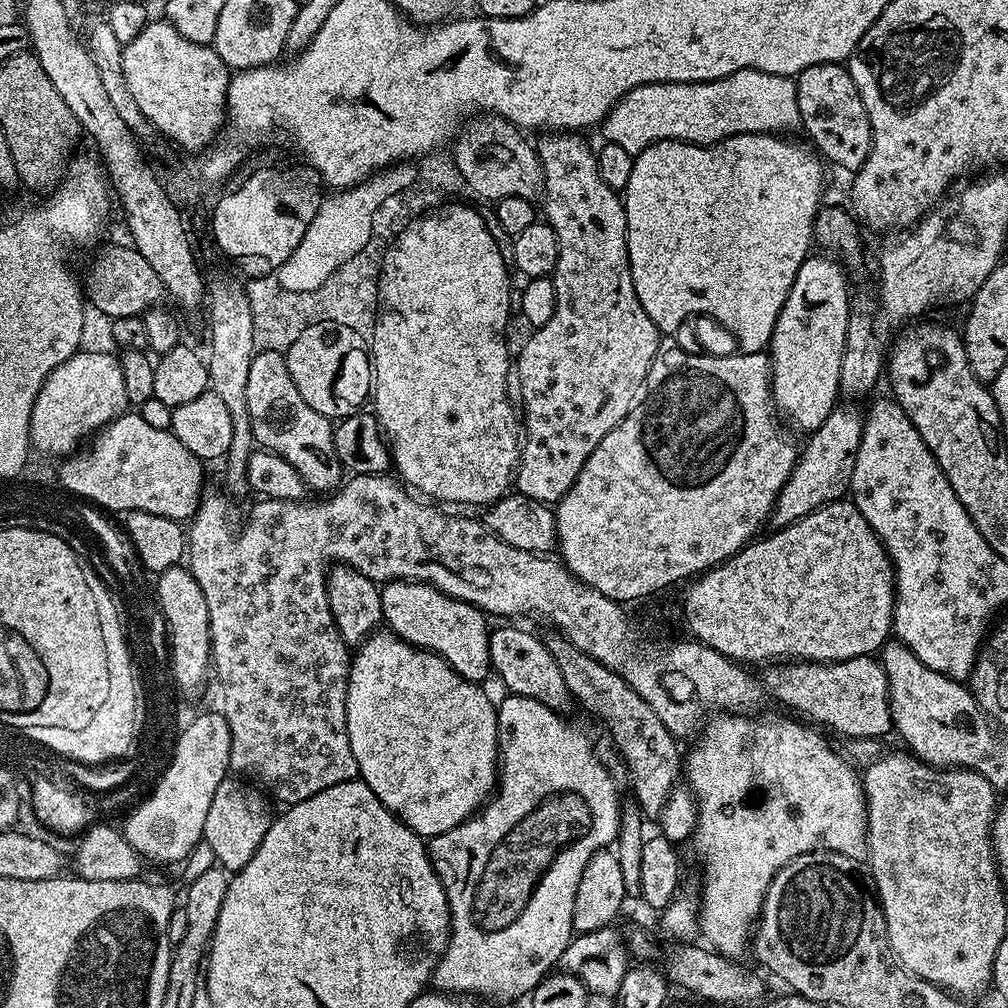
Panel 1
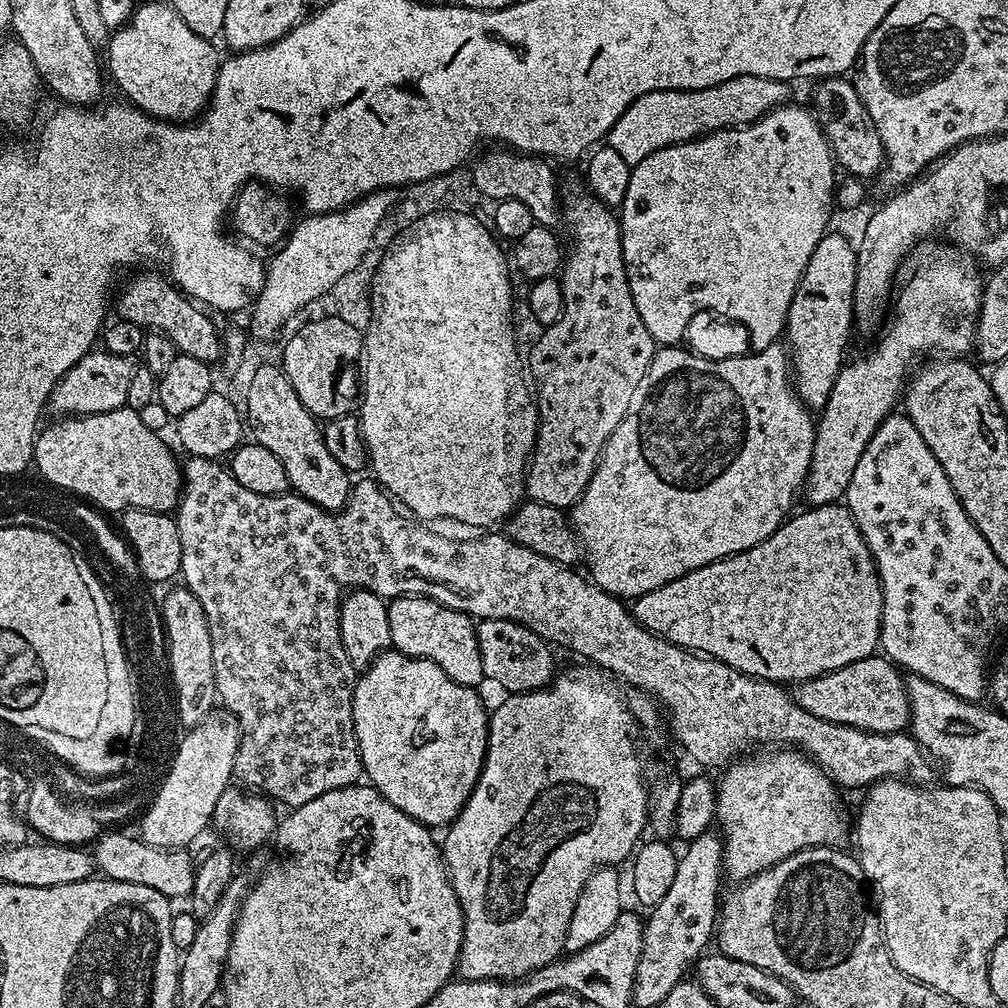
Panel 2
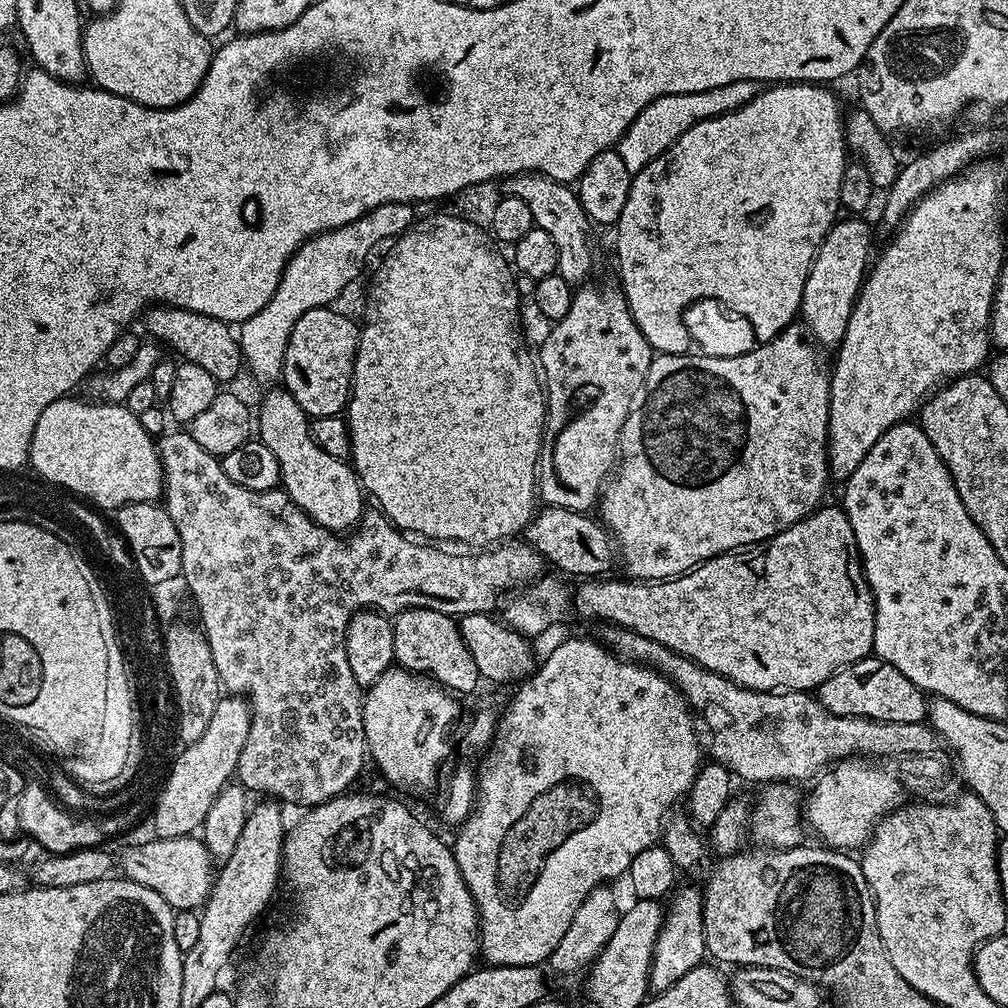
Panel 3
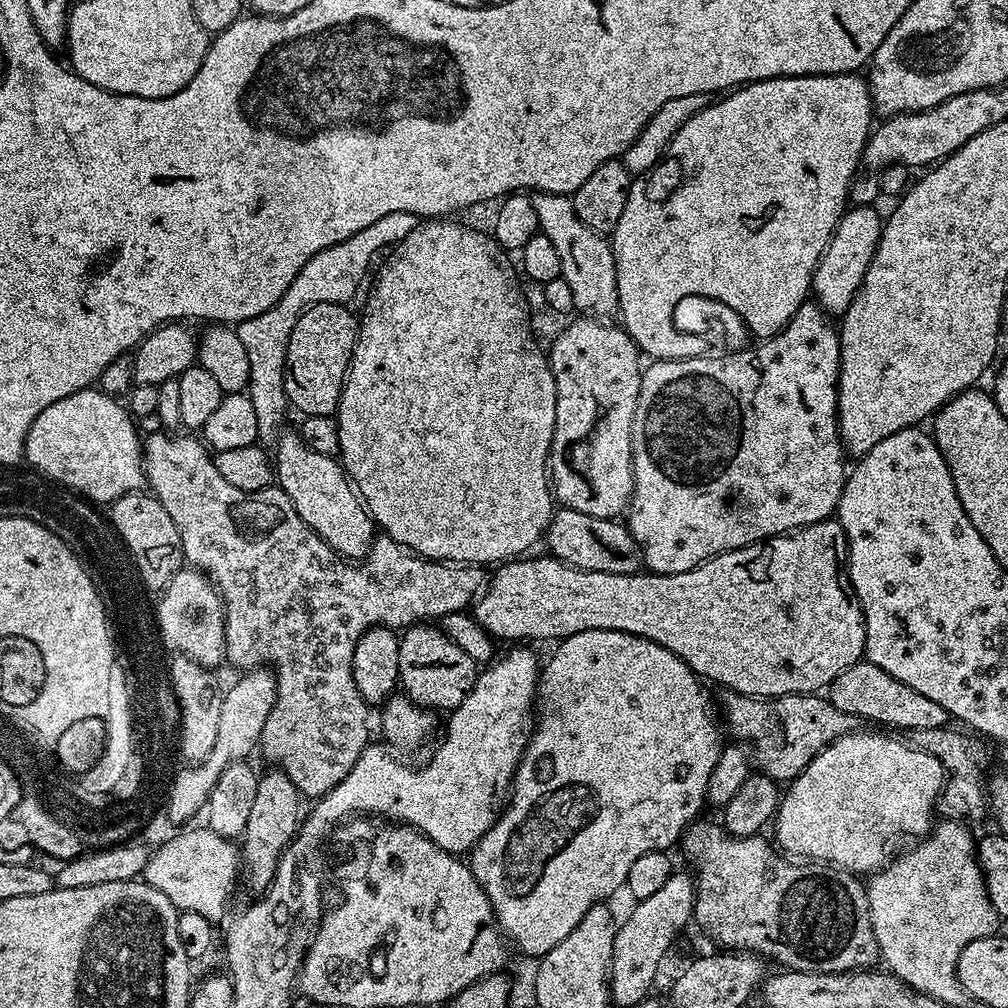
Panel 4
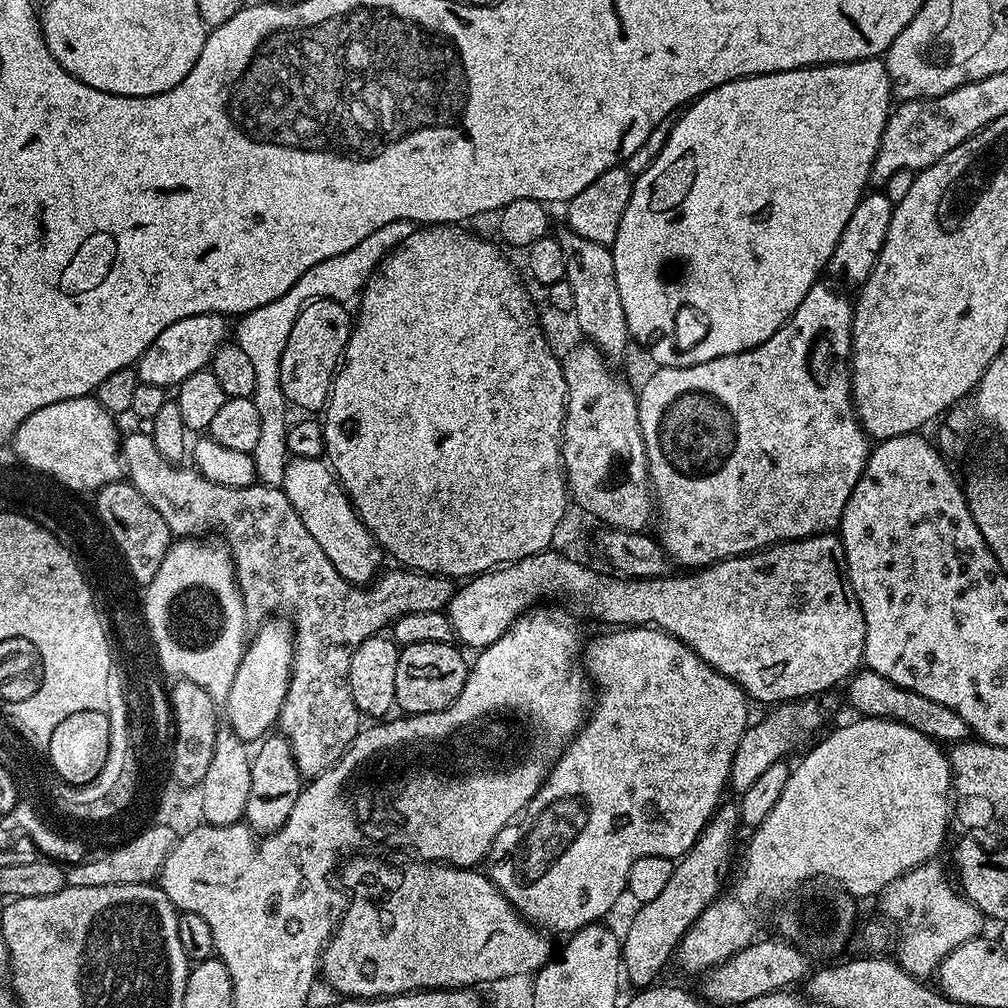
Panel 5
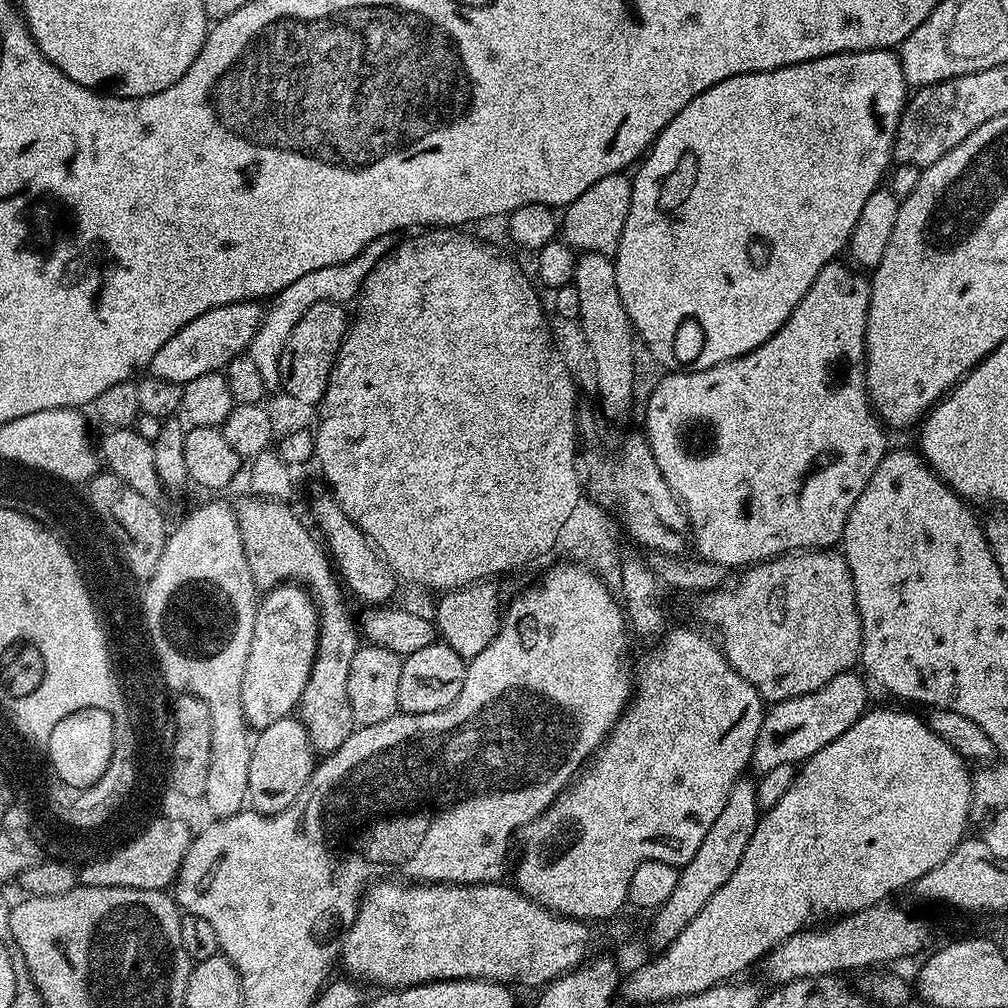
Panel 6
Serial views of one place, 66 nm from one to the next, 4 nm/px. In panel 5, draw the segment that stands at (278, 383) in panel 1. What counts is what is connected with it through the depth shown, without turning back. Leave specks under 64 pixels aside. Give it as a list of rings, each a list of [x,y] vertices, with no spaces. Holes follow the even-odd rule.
[[[291,457],[284,471],[284,493],[290,498],[290,506],[298,510],[302,526],[314,537],[314,542],[322,546],[322,554],[330,558],[330,566],[346,578],[346,582],[367,586],[381,571],[381,549],[372,536],[372,530],[365,526],[356,513],[352,499],[337,481],[336,473],[327,459]]]

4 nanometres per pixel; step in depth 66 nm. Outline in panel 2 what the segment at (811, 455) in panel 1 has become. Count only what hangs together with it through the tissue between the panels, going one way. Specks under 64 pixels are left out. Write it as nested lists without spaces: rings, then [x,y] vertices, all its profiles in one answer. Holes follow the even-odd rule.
[[[924,242],[915,249],[910,260],[910,264],[913,264],[912,277],[901,288],[899,285],[894,296],[894,307],[882,331],[875,337],[876,345],[866,349],[861,356],[856,356],[853,360],[851,357],[845,363],[830,390],[830,398],[826,406],[819,413],[816,420],[814,454],[810,462],[808,480],[804,483],[802,493],[803,499],[809,500],[807,502],[809,505],[835,504],[847,497],[850,478],[854,478],[854,469],[862,458],[862,450],[866,450],[870,438],[874,438],[874,430],[878,430],[878,426],[886,417],[893,415],[895,408],[892,407],[895,404],[897,407],[901,403],[910,369],[917,361],[929,354],[939,352],[963,357],[976,347],[976,327],[982,306],[985,281],[982,272],[980,276],[981,265],[973,257],[972,261],[966,253],[959,252],[956,248],[947,248],[944,244],[932,243],[936,242]]]

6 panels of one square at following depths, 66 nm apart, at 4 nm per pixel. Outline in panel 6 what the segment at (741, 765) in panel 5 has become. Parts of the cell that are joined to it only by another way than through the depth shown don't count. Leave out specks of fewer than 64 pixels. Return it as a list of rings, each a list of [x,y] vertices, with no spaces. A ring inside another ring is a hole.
[[[849,670],[826,682],[826,686],[817,692],[775,701],[765,711],[762,730],[758,732],[758,742],[754,744],[751,771],[763,774],[774,770],[774,766],[799,766],[818,754],[822,746],[830,746],[834,738],[846,734],[846,730],[850,730],[850,726],[854,726],[869,707],[868,688],[863,679],[865,677],[859,671]]]

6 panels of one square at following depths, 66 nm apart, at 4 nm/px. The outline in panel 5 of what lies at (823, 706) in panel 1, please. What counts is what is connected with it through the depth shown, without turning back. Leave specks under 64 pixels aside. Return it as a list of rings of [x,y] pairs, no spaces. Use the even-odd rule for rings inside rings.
[[[860,670],[847,681],[848,700],[857,708],[864,718],[878,720],[896,720],[899,724],[910,726],[922,734],[926,734],[937,742],[959,742],[969,739],[970,729],[958,710],[950,710],[950,706],[941,706],[939,702],[930,702],[930,698],[922,698],[922,694],[914,694],[894,682],[890,678],[882,678],[882,674]]]

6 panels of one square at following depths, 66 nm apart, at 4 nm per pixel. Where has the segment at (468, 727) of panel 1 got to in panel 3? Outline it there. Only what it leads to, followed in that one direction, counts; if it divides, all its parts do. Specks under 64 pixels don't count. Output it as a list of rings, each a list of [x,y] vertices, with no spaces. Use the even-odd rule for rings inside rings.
[[[393,666],[378,678],[363,693],[364,741],[368,744],[367,755],[376,763],[376,768],[396,788],[404,792],[413,792],[420,796],[436,784],[440,776],[440,767],[448,760],[452,752],[452,731],[460,720],[460,704],[455,695],[442,687],[431,676],[421,676],[418,672],[408,672],[405,668]]]

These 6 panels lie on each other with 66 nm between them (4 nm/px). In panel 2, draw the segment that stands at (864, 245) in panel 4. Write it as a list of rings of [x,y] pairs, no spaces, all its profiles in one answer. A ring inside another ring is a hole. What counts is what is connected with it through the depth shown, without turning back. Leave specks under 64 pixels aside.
[[[829,231],[814,246],[810,262],[794,290],[788,311],[786,344],[794,365],[794,387],[797,396],[809,409],[822,410],[830,398],[830,390],[846,363],[844,351],[848,335],[853,335],[852,295],[856,281],[856,250],[853,241]]]

